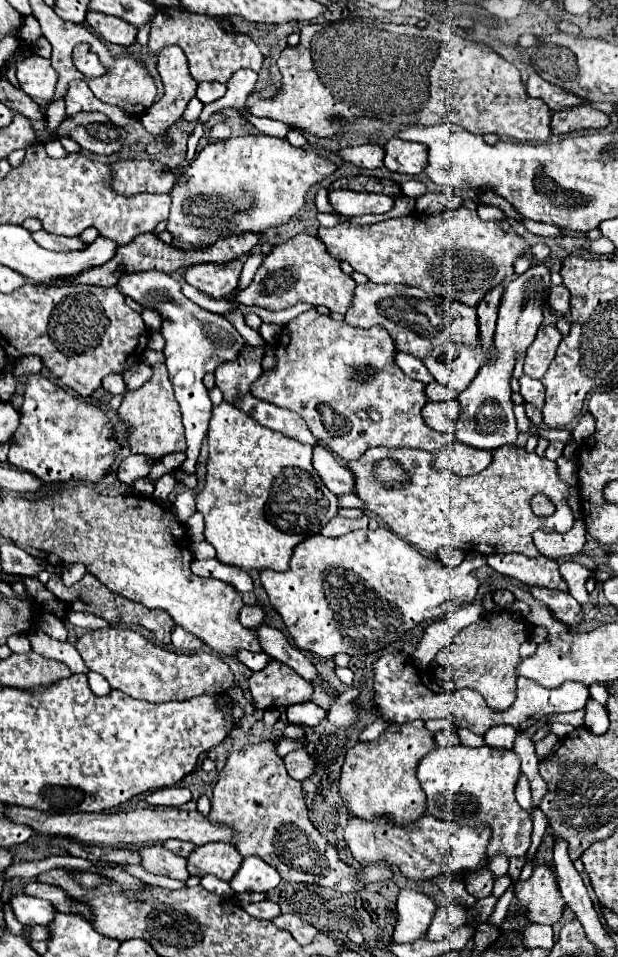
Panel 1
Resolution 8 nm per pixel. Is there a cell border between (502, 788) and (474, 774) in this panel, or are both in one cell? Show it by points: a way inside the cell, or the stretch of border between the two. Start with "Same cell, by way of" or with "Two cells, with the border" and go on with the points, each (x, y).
Same cell, by way of (504, 782), (489, 781)

